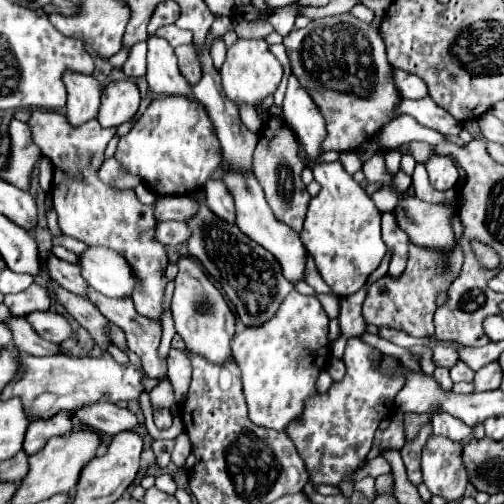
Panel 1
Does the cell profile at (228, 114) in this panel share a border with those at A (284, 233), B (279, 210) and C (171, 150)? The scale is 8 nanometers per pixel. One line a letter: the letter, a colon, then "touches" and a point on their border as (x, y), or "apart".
A: touches (234, 168)
B: touches (253, 152)
C: touches (212, 126)

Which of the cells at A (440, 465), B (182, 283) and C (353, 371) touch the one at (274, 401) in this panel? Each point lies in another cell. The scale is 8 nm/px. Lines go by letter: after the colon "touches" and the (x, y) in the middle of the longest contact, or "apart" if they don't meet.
A: apart
B: touches (232, 340)
C: touches (301, 411)

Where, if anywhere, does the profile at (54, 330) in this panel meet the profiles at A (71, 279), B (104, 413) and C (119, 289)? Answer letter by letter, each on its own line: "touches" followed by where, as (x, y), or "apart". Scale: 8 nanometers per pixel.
A: apart
B: apart
C: apart

